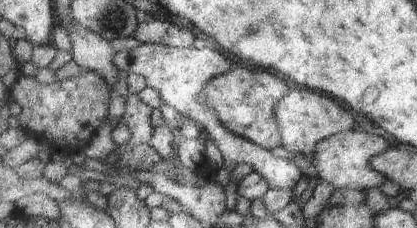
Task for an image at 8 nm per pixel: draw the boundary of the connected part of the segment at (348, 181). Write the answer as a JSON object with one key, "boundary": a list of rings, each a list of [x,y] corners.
{"boundary":[[[353,130],[349,134],[337,134],[319,142],[319,148],[312,157],[318,176],[323,181],[330,182],[335,189],[361,188],[361,190],[374,189],[389,180],[387,174],[374,168],[374,158],[391,150],[391,143],[384,137],[367,132]]]}

